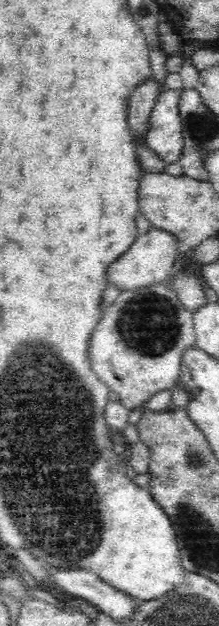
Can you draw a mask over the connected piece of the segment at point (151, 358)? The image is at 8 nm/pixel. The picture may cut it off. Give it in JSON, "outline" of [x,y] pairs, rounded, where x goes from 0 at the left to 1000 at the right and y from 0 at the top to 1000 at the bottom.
{"outline":[[[758,452],[699,454],[680,455],[680,458],[603,462],[571,466],[557,465],[530,481],[502,490],[479,494],[479,500],[470,500],[470,506],[461,506],[461,513],[452,513],[434,532],[425,532],[420,540],[402,545],[406,570],[425,594],[461,604],[461,609],[475,609],[498,617],[507,626],[525,626],[543,631],[548,642],[562,647],[607,650],[607,653],[635,650],[653,641],[676,642],[717,625],[799,620],[808,607],[817,607],[822,602],[826,567],[836,567],[845,558],[863,558],[863,554],[895,551],[895,535],[881,522],[877,503],[881,498],[863,497],[836,486],[826,486],[808,470]]]}

